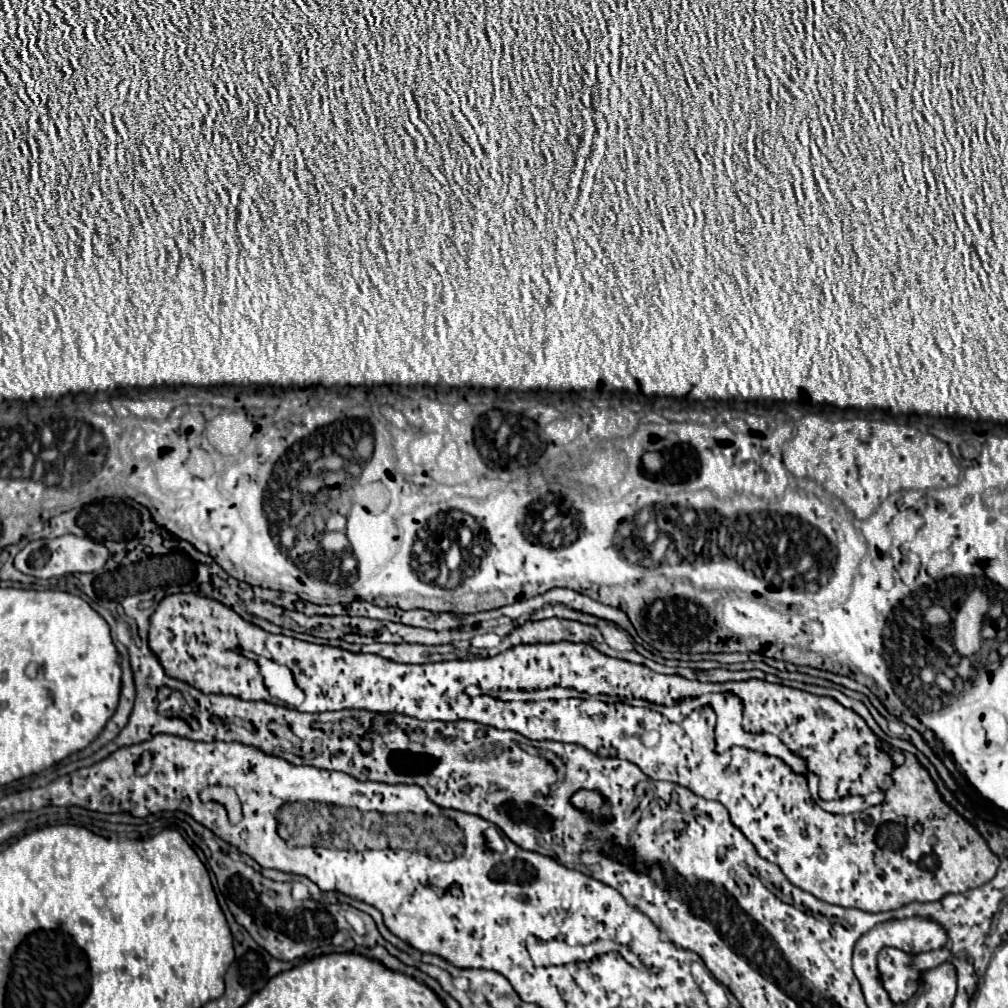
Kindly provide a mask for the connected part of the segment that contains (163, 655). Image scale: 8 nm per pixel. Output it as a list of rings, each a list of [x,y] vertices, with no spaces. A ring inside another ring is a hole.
[[[192,592],[166,596],[156,608],[156,612],[152,614],[150,624],[152,624],[150,646],[152,646],[152,652],[158,656],[160,664],[164,666],[166,674],[176,680],[188,682],[190,686],[206,694],[210,692],[232,694],[242,700],[264,700],[264,702],[274,702],[274,698],[278,698],[294,706],[298,711],[307,713],[358,708],[358,710],[370,710],[378,714],[396,712],[418,720],[442,720],[442,722],[476,720],[480,724],[494,726],[498,730],[514,730],[530,740],[556,740],[556,742],[580,744],[600,758],[608,758],[608,756],[628,758],[646,776],[654,780],[676,782],[680,786],[690,788],[698,796],[704,796],[708,800],[718,800],[720,804],[724,804],[730,812],[734,826],[744,832],[744,836],[754,844],[756,852],[762,858],[778,864],[784,876],[794,886],[830,904],[858,908],[864,912],[884,912],[884,910],[896,910],[900,906],[906,906],[908,902],[934,902],[936,898],[942,898],[946,894],[972,890],[976,886],[982,886],[984,882],[990,882],[1000,866],[998,856],[988,848],[980,832],[940,798],[932,778],[918,764],[918,760],[912,754],[906,754],[904,766],[900,768],[890,766],[892,760],[888,758],[888,754],[876,746],[878,742],[876,734],[866,726],[866,722],[854,710],[844,708],[834,698],[814,696],[810,692],[802,692],[780,684],[770,684],[764,680],[722,684],[722,692],[736,694],[742,702],[742,708],[744,708],[742,728],[752,732],[776,734],[796,756],[804,758],[808,770],[814,772],[819,778],[819,796],[823,800],[855,795],[865,797],[874,790],[886,792],[886,800],[880,806],[872,806],[864,812],[856,812],[854,816],[834,816],[830,812],[824,812],[810,798],[806,778],[790,772],[790,768],[784,762],[780,762],[779,758],[769,757],[760,752],[750,752],[752,750],[742,746],[736,746],[730,748],[730,752],[718,754],[714,750],[715,712],[709,706],[690,704],[690,702],[696,702],[690,698],[710,692],[708,684],[702,684],[698,680],[686,680],[682,676],[664,676],[664,674],[652,672],[646,666],[610,658],[588,644],[574,644],[574,642],[532,644],[532,646],[508,648],[506,652],[500,652],[494,658],[452,660],[436,662],[436,664],[398,664],[398,662],[380,658],[376,654],[354,654],[334,646],[302,642],[284,634],[270,634],[246,622],[222,602],[192,594]],[[242,650],[264,654],[270,660],[260,656],[258,658],[260,672],[258,672],[256,662],[248,660],[242,654]],[[470,684],[480,686],[482,690],[486,690],[486,694],[498,694],[501,700],[492,696],[470,698],[466,694],[466,686]],[[587,694],[617,696],[620,700],[637,699],[631,701],[632,706],[622,706],[622,704],[604,703],[594,698],[587,698]],[[684,702],[686,702],[686,716],[680,716],[680,708]],[[651,703],[675,704],[671,707],[661,706],[661,713],[668,715],[673,722],[662,714],[650,710],[649,708],[653,708]],[[914,824],[922,824],[922,830],[916,830]]]

